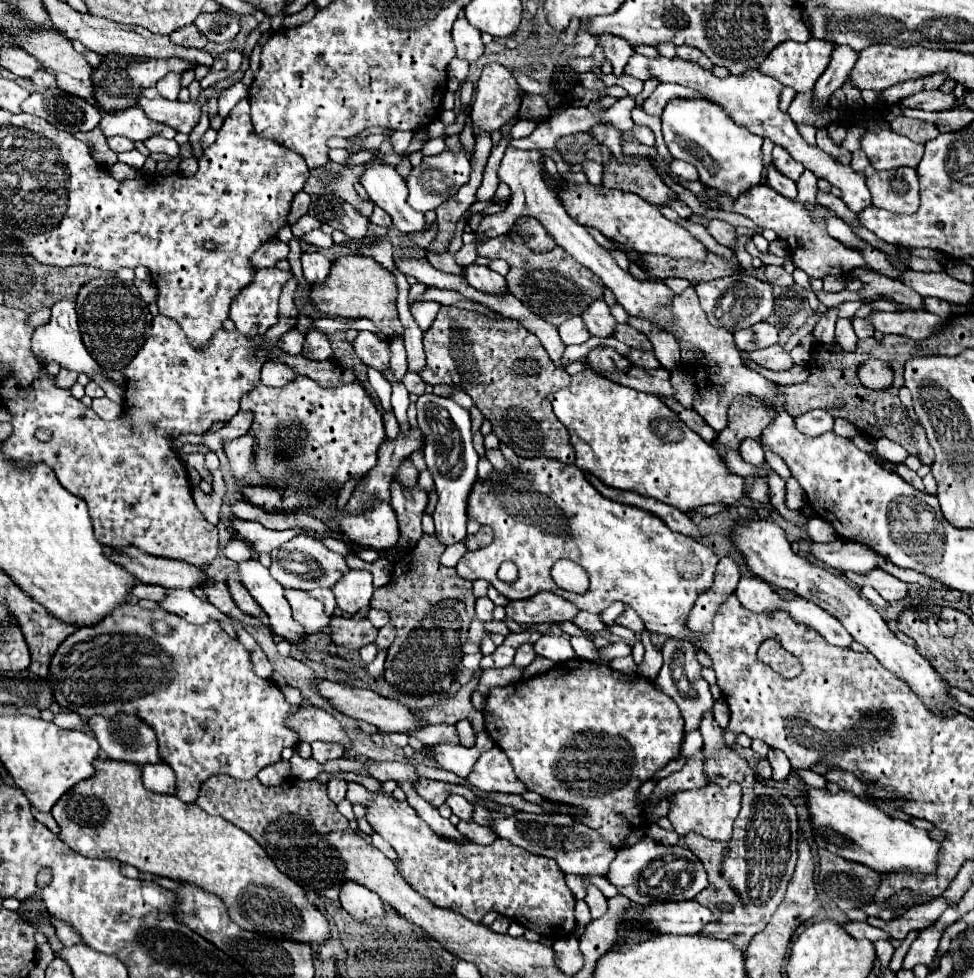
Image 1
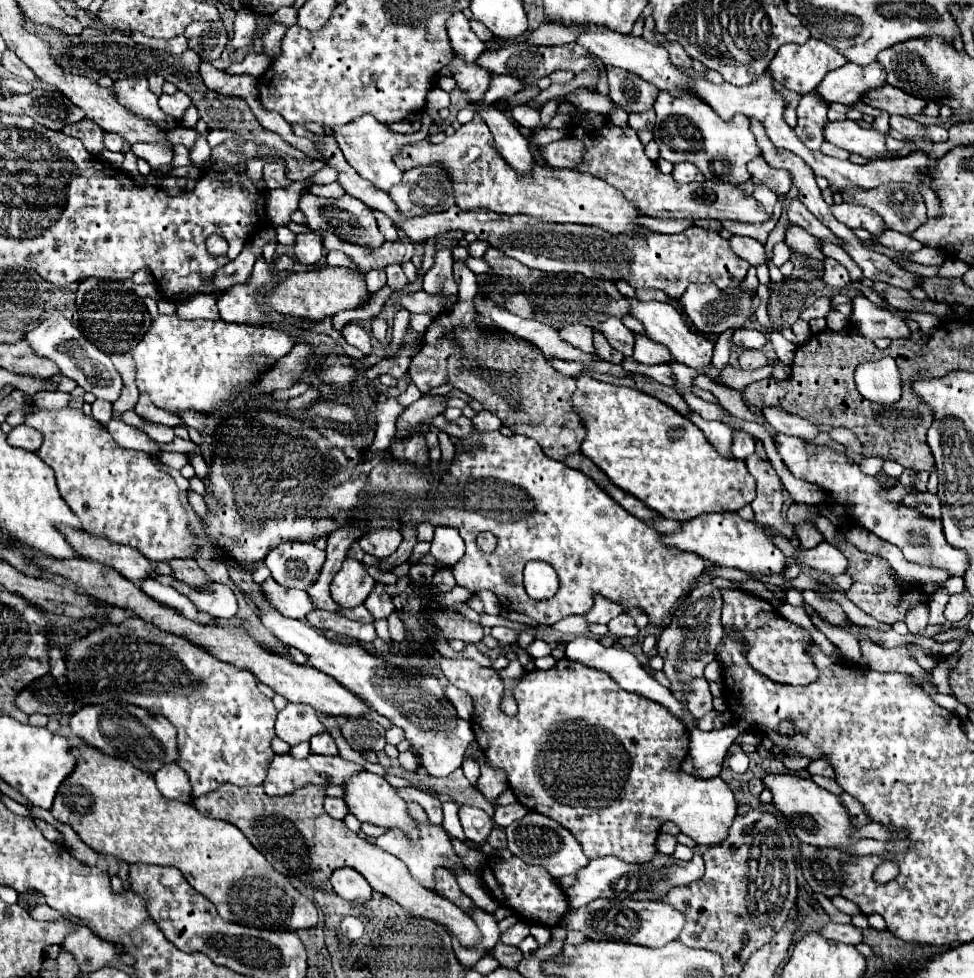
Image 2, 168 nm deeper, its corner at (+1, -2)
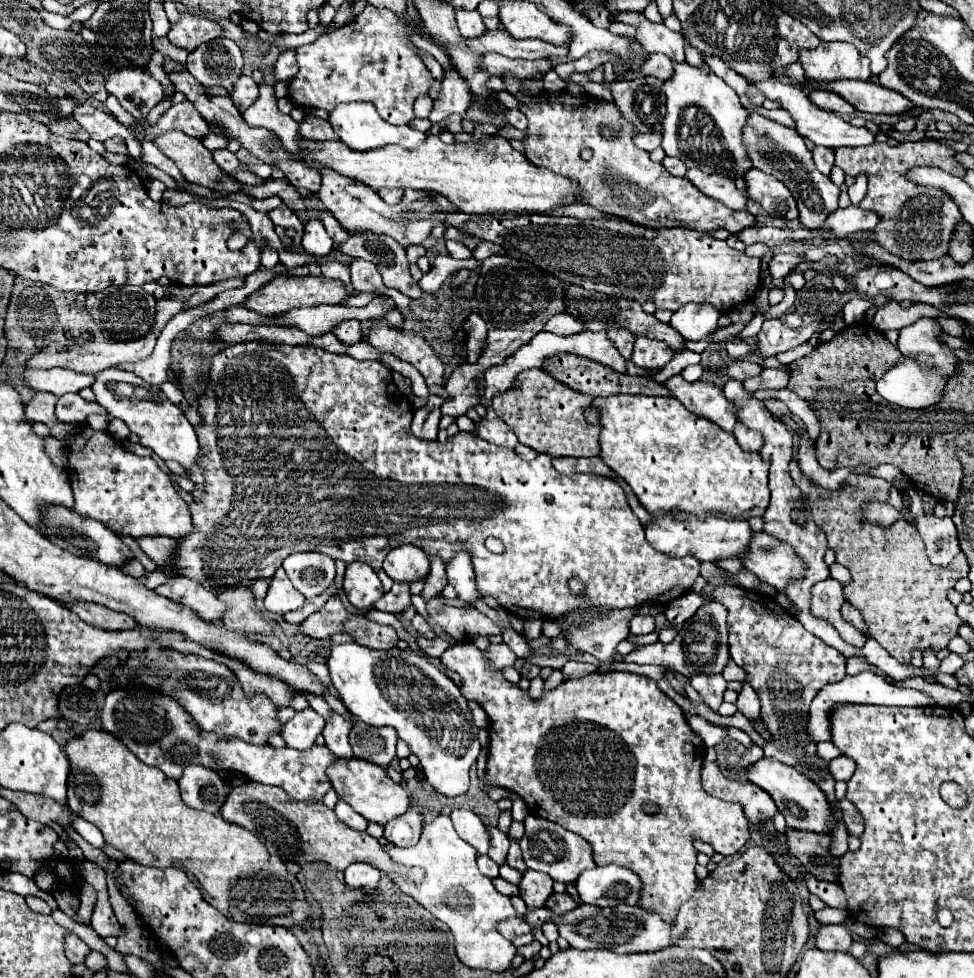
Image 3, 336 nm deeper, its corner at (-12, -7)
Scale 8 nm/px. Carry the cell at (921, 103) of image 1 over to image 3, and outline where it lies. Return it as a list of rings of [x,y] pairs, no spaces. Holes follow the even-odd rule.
[[[841,81],[827,83],[821,89],[831,89],[849,101],[855,109],[865,113],[887,113],[887,115],[907,115],[915,105],[901,93],[875,85],[873,81]]]

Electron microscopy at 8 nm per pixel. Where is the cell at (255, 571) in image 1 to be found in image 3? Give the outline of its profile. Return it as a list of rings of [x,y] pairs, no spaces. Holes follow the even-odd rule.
[[[353,641],[353,643],[333,645],[333,647],[331,647],[331,655],[327,657],[327,667],[329,667],[331,681],[333,681],[333,685],[337,687],[343,705],[353,713],[353,717],[365,721],[367,725],[389,725],[389,727],[395,727],[397,733],[399,733],[399,739],[403,739],[403,741],[411,747],[411,753],[415,753],[415,755],[419,757],[423,775],[425,775],[425,779],[433,785],[435,791],[439,791],[439,793],[443,793],[443,795],[447,795],[447,797],[457,797],[457,795],[463,795],[463,793],[469,789],[469,769],[471,769],[471,765],[477,761],[477,757],[479,757],[479,753],[481,753],[481,745],[479,745],[479,739],[477,739],[477,731],[479,731],[479,729],[477,729],[475,723],[473,723],[473,715],[471,715],[471,711],[469,711],[469,707],[467,707],[467,699],[461,695],[459,687],[457,687],[443,671],[439,671],[435,665],[431,665],[427,659],[423,659],[423,657],[419,657],[419,655],[415,655],[415,653],[407,653],[407,651],[401,651],[401,649],[397,649],[397,647],[387,649],[387,651],[377,651],[377,649],[363,647],[363,645],[355,643],[355,641]]]

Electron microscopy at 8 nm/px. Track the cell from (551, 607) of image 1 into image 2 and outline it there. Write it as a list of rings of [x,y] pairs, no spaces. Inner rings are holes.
[[[494,626],[492,636],[498,640],[498,646],[506,646],[518,640],[518,632],[512,628],[504,628],[504,626]]]

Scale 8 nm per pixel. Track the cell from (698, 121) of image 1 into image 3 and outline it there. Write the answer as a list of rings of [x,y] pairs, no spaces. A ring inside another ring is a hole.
[[[675,63],[675,73],[665,81],[667,115],[663,121],[663,151],[681,159],[687,167],[699,167],[705,173],[719,173],[729,179],[743,177],[753,165],[743,141],[743,127],[749,111],[741,105],[739,95],[707,65],[691,67]]]

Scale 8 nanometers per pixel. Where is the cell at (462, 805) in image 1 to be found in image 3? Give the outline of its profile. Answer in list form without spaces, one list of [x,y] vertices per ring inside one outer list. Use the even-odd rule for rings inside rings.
[[[487,827],[487,833],[489,833],[489,839],[491,839],[491,847],[489,847],[489,857],[495,861],[495,863],[505,863],[505,857],[507,857],[507,849],[509,849],[509,837],[497,829],[497,827]]]

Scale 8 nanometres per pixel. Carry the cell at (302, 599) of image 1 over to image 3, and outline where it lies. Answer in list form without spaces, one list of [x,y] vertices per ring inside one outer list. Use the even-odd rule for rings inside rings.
[[[279,567],[275,575],[271,577],[271,585],[265,597],[265,609],[275,615],[285,615],[289,611],[295,611],[305,605],[305,597],[289,583],[289,577]]]

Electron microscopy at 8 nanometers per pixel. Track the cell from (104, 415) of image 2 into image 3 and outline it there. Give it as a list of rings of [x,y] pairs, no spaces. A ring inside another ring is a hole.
[[[67,393],[59,397],[55,407],[55,417],[63,423],[79,426],[93,413],[103,413],[103,407],[97,403],[86,402],[79,393]]]

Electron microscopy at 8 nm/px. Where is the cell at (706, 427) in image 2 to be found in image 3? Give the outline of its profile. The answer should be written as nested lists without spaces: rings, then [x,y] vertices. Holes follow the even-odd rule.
[[[675,375],[667,379],[665,385],[669,387],[669,391],[673,391],[673,397],[679,399],[689,411],[709,419],[723,431],[733,433],[733,427],[737,423],[733,419],[733,407],[725,403],[723,391],[719,391],[713,383],[707,383],[707,381],[689,383],[681,375]]]

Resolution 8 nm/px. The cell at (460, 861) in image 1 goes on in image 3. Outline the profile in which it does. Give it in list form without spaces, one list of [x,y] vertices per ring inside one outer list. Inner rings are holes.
[[[337,759],[337,767],[329,767],[329,779],[333,779],[335,793],[371,823],[385,825],[409,809],[411,801],[405,787],[393,783],[387,771],[375,763],[361,759]]]

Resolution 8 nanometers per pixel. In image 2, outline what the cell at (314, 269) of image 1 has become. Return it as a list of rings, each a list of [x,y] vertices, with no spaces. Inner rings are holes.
[[[300,232],[296,234],[294,254],[304,266],[314,266],[322,258],[322,240],[316,232]]]

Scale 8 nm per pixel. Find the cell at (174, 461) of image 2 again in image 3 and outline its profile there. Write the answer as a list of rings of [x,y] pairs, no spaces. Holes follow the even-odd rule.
[[[105,369],[95,375],[91,389],[97,403],[105,407],[111,417],[123,419],[129,429],[141,437],[141,445],[151,447],[163,461],[177,461],[185,469],[191,469],[197,463],[199,443],[195,429],[179,407],[175,407],[167,397],[159,397],[141,377],[123,369]]]

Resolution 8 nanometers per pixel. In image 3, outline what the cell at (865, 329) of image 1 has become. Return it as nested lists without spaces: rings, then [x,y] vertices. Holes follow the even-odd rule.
[[[917,319],[899,331],[899,349],[903,353],[901,361],[876,382],[876,392],[885,401],[907,409],[923,409],[937,403],[937,399],[941,399],[945,379],[955,371],[957,363],[953,351],[941,341],[941,327],[935,319]]]

